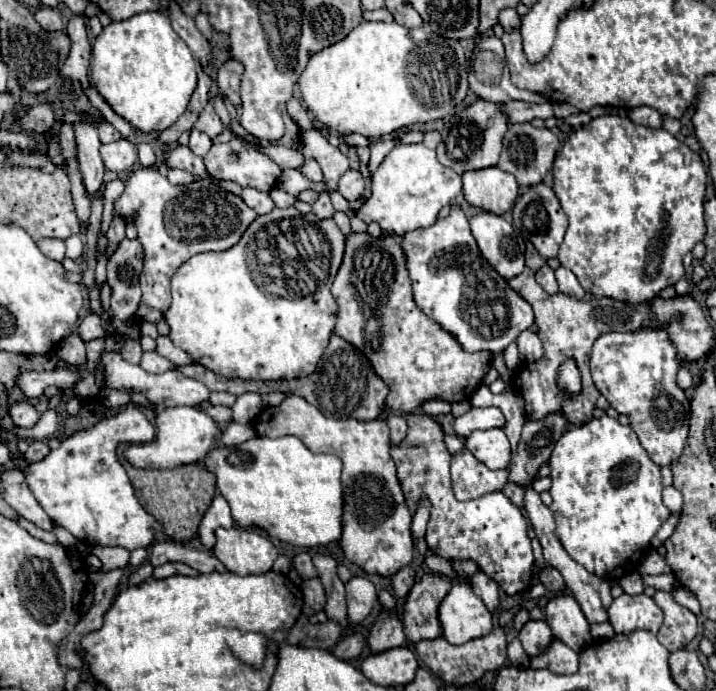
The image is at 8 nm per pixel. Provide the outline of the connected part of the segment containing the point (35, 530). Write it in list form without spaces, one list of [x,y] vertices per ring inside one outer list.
[[[21,519],[21,525],[33,535],[33,537],[37,537],[37,539],[41,539],[41,541],[45,541],[45,543],[49,543],[49,545],[57,545],[59,541],[57,541],[57,537],[53,535],[53,533],[47,533],[47,531],[43,531],[43,529],[39,529],[39,527],[35,527],[33,523],[29,523],[29,521],[25,521],[25,519]]]

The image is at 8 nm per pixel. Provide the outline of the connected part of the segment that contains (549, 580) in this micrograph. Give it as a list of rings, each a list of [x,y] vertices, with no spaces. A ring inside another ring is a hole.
[[[545,567],[541,571],[541,583],[551,591],[551,593],[561,593],[565,591],[565,581],[561,577],[561,573],[553,567]]]

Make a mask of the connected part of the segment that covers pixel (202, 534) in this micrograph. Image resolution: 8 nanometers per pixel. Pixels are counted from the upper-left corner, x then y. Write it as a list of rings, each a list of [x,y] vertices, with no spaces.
[[[215,493],[209,509],[205,511],[205,517],[199,523],[197,539],[203,543],[203,547],[213,549],[217,527],[233,527],[233,517],[231,517],[229,505],[227,505],[227,501],[223,499],[221,493]]]

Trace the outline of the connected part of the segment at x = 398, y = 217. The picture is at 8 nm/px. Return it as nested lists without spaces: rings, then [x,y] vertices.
[[[423,143],[417,145],[397,145],[379,165],[379,169],[373,175],[373,195],[371,199],[357,211],[357,217],[361,221],[369,223],[379,223],[383,233],[387,235],[403,235],[407,231],[419,229],[419,227],[431,227],[437,221],[439,211],[449,205],[463,189],[461,175],[457,175],[453,169],[441,165],[437,161],[437,155],[433,149],[427,149]]]

